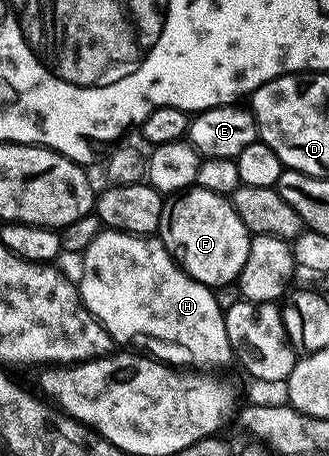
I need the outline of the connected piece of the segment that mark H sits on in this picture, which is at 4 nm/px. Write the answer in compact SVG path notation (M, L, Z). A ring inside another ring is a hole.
M107 228L101 229L90 248L82 255L84 271L78 277L80 299L84 307L100 321L102 328L112 337L113 343L132 342L135 338L157 338L160 342L173 342L188 350L197 367L233 365L234 355L230 348L230 336L226 336L224 311L218 308L213 287L194 280L170 256L159 237L127 234Z

